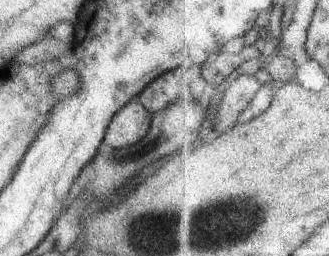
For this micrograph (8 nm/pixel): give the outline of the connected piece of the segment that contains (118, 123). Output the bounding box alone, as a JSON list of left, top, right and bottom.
[104,99,151,149]

